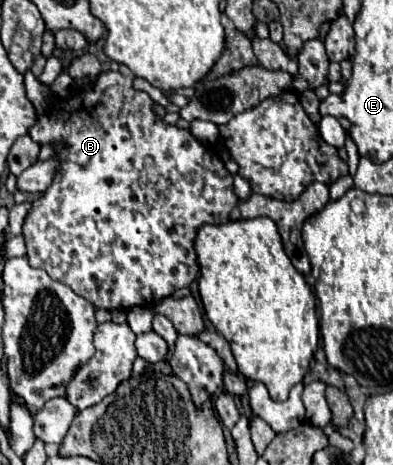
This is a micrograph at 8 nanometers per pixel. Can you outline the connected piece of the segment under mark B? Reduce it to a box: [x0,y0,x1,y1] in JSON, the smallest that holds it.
[23,71,237,311]

